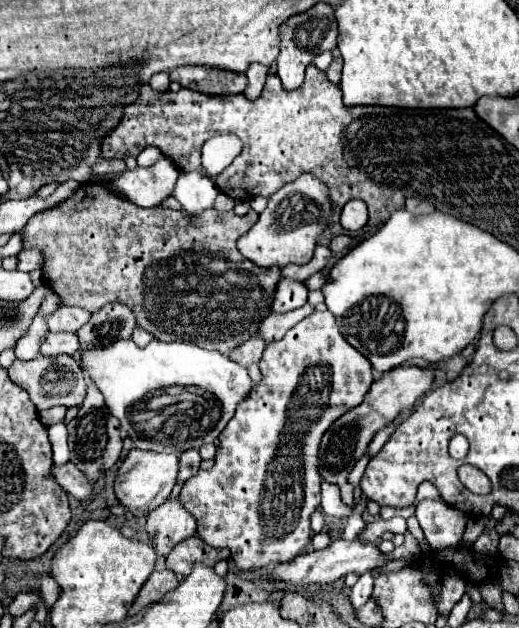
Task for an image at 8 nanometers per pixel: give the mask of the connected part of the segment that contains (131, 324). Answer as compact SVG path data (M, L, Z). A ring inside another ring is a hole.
M120 302L106 304L90 316L78 330L80 344L110 344L120 338L130 338L138 326L134 312Z

